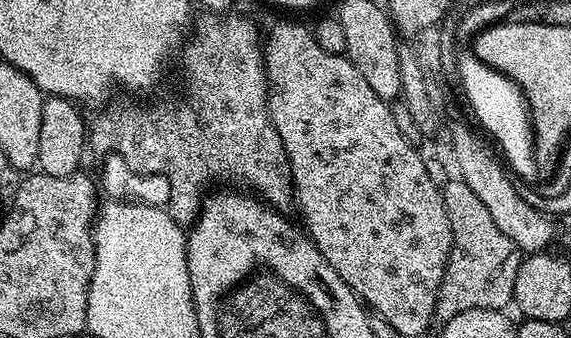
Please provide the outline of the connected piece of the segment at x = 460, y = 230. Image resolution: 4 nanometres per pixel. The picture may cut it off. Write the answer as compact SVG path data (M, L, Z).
M453 179L448 186L443 186L442 192L446 215L452 220L452 250L436 300L436 317L446 322L471 309L507 310L507 305L513 304L514 279L518 279L522 260L520 249L514 239L494 223L482 199L478 199L464 181Z

